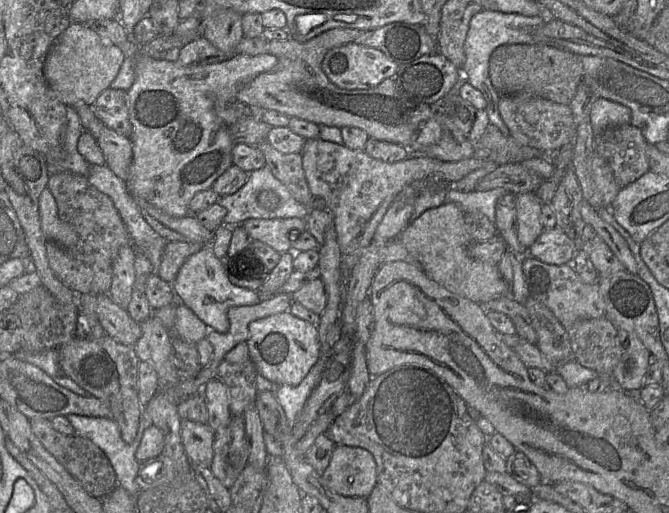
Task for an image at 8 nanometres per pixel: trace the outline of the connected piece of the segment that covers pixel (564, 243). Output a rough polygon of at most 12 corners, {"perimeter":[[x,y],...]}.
{"perimeter":[[547,228],[528,248],[543,263],[571,264],[574,241]]}

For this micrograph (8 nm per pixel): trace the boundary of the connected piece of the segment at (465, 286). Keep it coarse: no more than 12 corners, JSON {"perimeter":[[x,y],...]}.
{"perimeter":[[443,203],[398,239],[419,267],[475,303],[508,295],[498,265],[473,259],[465,212]]}

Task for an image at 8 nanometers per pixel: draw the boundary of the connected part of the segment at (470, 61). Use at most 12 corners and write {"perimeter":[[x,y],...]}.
{"perimeter":[[481,9],[464,43],[463,80],[482,93],[489,123],[505,136],[501,95],[489,77],[501,45],[533,44],[549,18]]}

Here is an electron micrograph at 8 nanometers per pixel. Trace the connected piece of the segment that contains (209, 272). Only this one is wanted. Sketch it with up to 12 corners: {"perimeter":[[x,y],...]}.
{"perimeter":[[210,246],[191,255],[173,287],[206,326],[230,328],[228,310],[261,302],[228,280]]}

